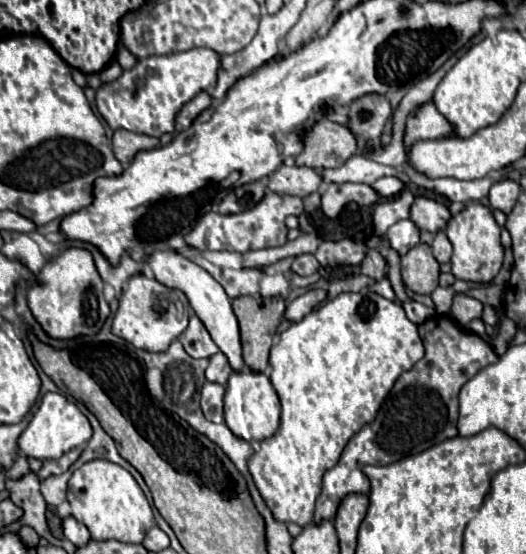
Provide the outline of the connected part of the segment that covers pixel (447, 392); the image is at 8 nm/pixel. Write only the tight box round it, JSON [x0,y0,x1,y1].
[313,315,497,525]

